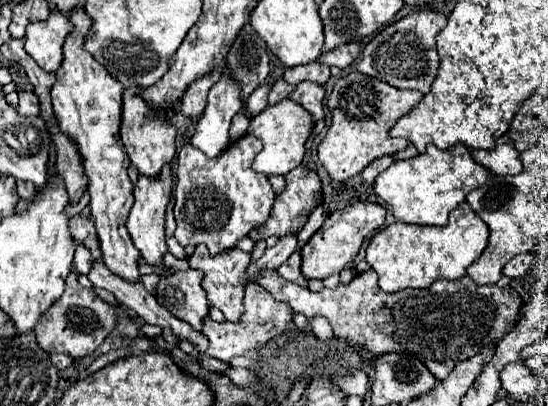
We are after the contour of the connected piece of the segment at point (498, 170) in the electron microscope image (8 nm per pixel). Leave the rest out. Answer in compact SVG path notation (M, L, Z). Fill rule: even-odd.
M507 136L497 138L497 144L493 150L469 150L473 160L477 164L481 164L483 168L487 168L491 174L517 174L521 172L521 158L519 152L513 148L513 144L509 144Z

